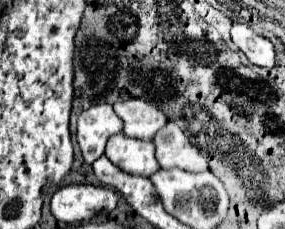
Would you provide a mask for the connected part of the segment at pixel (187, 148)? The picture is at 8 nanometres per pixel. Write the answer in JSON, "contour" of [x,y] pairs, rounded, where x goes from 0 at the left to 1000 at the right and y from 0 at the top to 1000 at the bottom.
{"contour":[[[589,533],[540,594],[547,699],[568,734],[639,734],[660,751],[730,742],[723,690],[667,629],[653,585],[611,533]]]}

